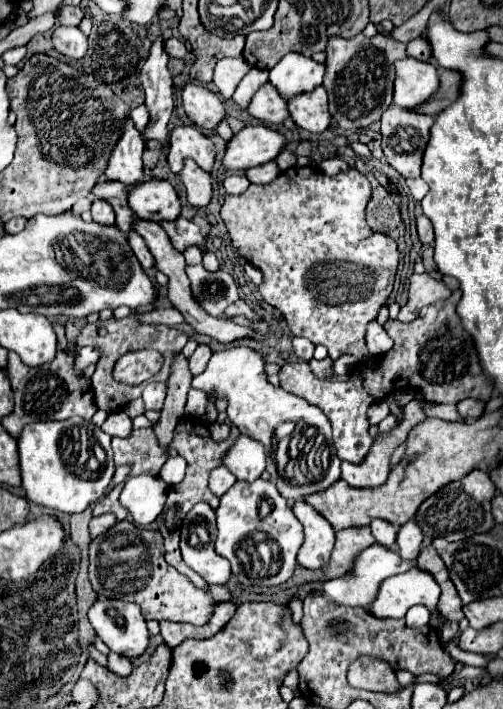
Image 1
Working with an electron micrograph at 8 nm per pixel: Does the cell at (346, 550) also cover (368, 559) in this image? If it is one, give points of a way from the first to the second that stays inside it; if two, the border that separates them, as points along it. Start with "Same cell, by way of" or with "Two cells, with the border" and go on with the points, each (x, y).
Two cells, with the border (331, 578), (343, 577), (346, 573), (349, 573), (351, 566), (356, 562), (357, 554), (362, 553), (364, 549), (375, 545), (377, 542)

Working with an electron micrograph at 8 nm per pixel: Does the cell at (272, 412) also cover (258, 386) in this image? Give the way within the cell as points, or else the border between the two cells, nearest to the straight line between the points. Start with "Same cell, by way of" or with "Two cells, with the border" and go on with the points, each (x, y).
Same cell, by way of (271, 396)

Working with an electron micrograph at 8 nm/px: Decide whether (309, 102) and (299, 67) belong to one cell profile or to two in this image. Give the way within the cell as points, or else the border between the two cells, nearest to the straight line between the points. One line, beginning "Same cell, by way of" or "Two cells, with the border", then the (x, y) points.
Two cells, with the border (287, 102), (291, 98), (297, 97), (298, 95), (307, 92), (312, 92), (314, 89), (316, 89), (316, 87), (323, 86)

